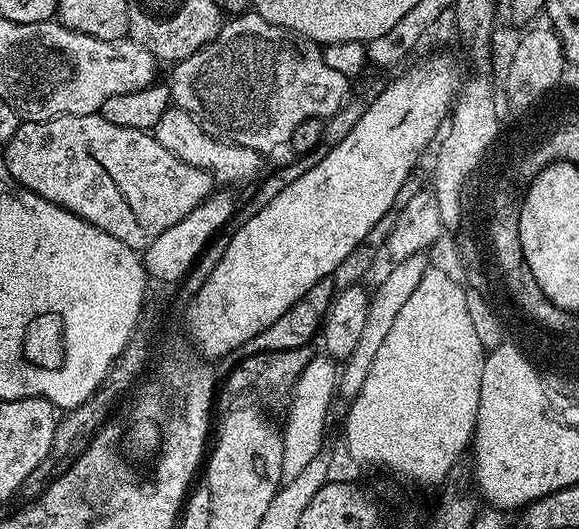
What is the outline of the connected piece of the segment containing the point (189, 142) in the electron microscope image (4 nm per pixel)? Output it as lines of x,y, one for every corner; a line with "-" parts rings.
170,105
166,109
166,113
162,113
162,117
158,117
158,125
154,129
154,134
158,145
162,145
162,149
170,149
170,153
174,153
174,157
178,157
195,167
200,167
203,171
209,171
217,184
232,185
228,183
248,183
260,171
261,152
239,147
233,143
225,143
223,139
216,139
213,135
206,134
198,123
190,117
190,113
186,113
178,106

